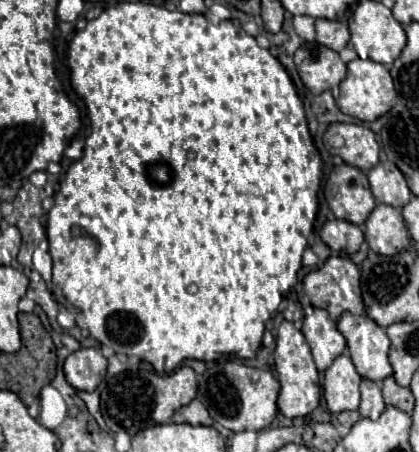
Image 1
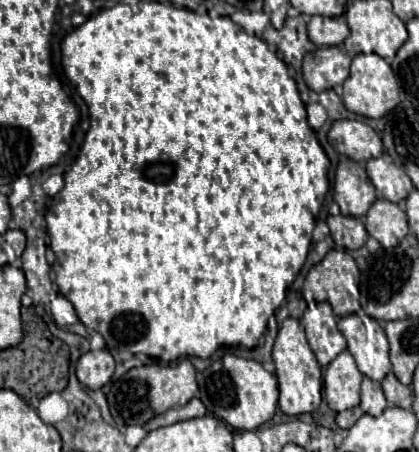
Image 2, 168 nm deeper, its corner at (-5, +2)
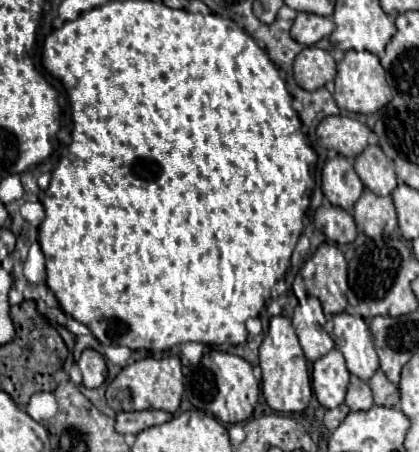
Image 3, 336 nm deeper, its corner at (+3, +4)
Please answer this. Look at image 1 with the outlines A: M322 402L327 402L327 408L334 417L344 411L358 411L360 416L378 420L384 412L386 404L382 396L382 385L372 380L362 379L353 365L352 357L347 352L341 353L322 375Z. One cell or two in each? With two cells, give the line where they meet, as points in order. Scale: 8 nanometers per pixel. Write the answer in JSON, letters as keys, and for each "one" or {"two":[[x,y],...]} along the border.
{"A":{"two":[[362,379],[359,385],[358,410]]}}

